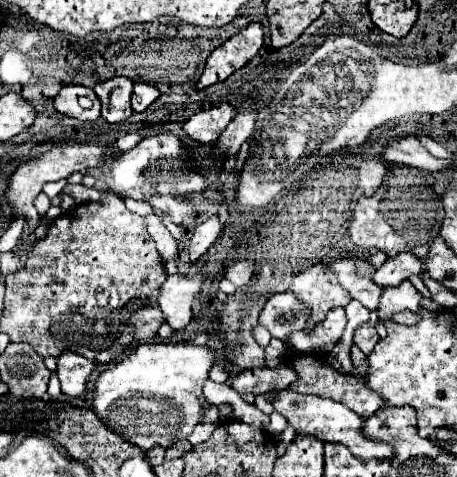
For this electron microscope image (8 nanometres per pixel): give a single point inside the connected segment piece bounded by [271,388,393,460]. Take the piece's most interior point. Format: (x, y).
(330, 421)

